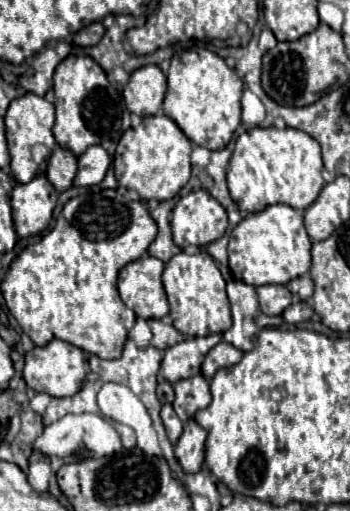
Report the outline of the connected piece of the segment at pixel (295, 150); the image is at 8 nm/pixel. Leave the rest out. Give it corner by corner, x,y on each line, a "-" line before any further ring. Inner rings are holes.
249,128
237,142
229,162
227,184
233,202
245,212
261,212
273,204
287,204
295,210
305,210
311,206
325,180
319,168
321,146
317,140
295,128

